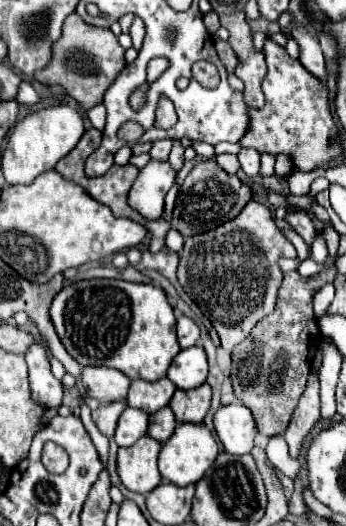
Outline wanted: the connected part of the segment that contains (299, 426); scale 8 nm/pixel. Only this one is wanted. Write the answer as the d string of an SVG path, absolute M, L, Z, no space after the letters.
M310 372L308 386L306 386L296 410L294 410L294 416L292 416L292 422L290 422L288 430L284 432L284 438L288 442L290 458L298 458L304 438L308 436L312 426L320 418L320 394L318 394L318 390L320 390L318 374Z

